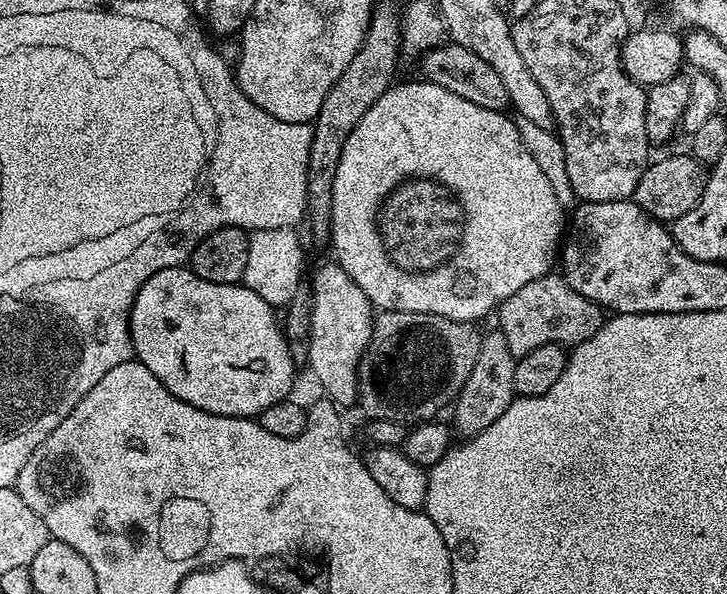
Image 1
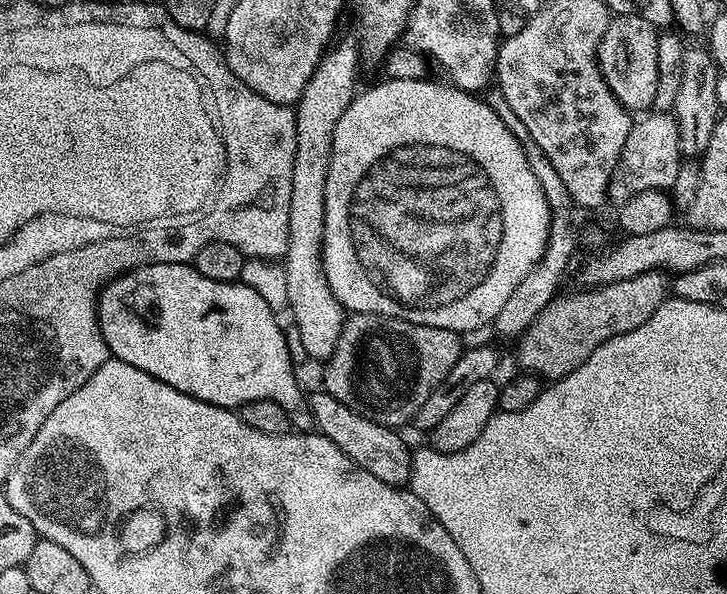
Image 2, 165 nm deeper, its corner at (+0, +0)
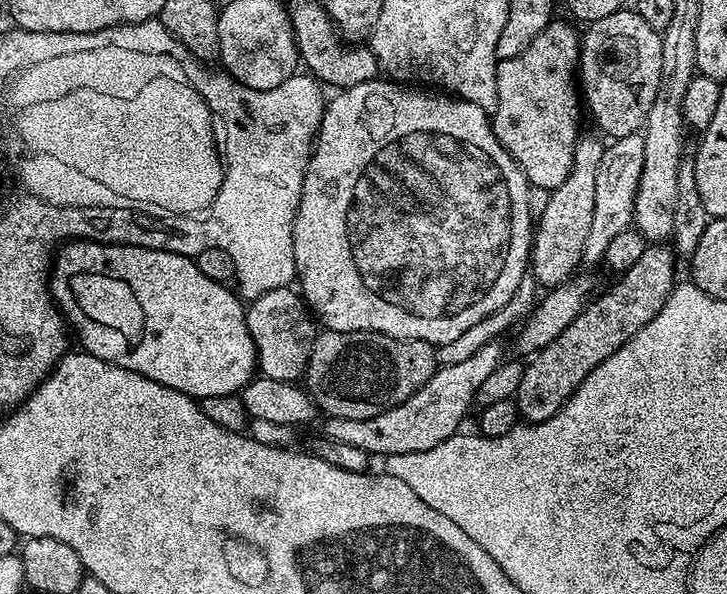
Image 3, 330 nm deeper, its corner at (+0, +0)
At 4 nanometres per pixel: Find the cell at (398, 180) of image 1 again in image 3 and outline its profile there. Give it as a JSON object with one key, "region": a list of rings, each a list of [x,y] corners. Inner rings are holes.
{"region":[[[387,78],[362,82],[353,88],[337,91],[333,96],[336,97],[327,101],[316,143],[308,157],[308,167],[300,184],[302,198],[294,222],[298,288],[315,319],[329,332],[377,332],[390,338],[421,340],[439,346],[453,342],[475,323],[506,309],[530,268],[534,217],[527,205],[528,180],[492,133],[489,113],[451,95],[401,86]]]}

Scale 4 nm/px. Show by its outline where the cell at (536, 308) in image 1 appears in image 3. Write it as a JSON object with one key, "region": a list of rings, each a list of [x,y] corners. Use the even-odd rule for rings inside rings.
{"region":[[[656,242],[645,247],[642,258],[638,258],[630,270],[619,273],[617,280],[620,281],[613,288],[605,287],[595,299],[585,304],[578,318],[574,318],[574,322],[570,322],[550,346],[524,364],[522,382],[518,382],[514,399],[517,410],[527,423],[546,422],[546,418],[558,414],[586,374],[606,362],[614,350],[630,342],[630,338],[634,338],[634,334],[638,334],[638,330],[642,330],[642,326],[651,322],[658,310],[666,306],[666,298],[670,298],[678,283],[676,263],[678,257],[667,243]]]}

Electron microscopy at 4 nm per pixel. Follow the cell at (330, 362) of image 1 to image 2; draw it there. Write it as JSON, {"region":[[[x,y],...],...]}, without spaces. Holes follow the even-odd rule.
{"region":[[[340,40],[329,47],[320,65],[314,70],[306,90],[302,90],[294,105],[296,113],[296,146],[290,155],[294,158],[294,175],[290,182],[290,230],[282,267],[286,276],[287,307],[296,323],[296,336],[304,352],[312,360],[327,362],[338,346],[346,310],[334,298],[334,290],[324,277],[324,218],[326,216],[326,174],[334,146],[334,130],[346,106],[358,95],[356,67],[361,67],[357,41]]]}

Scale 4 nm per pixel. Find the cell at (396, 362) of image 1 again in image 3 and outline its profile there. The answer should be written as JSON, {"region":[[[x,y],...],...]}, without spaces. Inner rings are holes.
{"region":[[[321,331],[310,350],[308,369],[303,379],[308,380],[306,391],[317,409],[331,418],[374,418],[410,398],[437,370],[436,348],[421,340],[399,340],[377,332],[329,332]]]}

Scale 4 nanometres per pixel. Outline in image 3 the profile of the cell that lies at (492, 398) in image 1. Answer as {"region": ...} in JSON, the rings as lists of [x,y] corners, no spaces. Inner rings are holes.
{"region":[[[584,134],[577,140],[570,174],[566,182],[562,182],[562,186],[551,189],[550,202],[547,203],[546,210],[538,218],[534,228],[530,275],[537,285],[544,287],[545,284],[545,289],[548,290],[569,279],[581,267],[584,258],[586,237],[590,235],[590,222],[594,218],[594,190],[598,162],[602,162],[602,154],[606,147],[605,141],[599,135],[596,136]]]}

